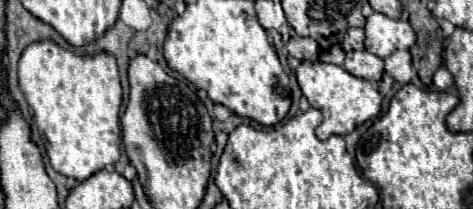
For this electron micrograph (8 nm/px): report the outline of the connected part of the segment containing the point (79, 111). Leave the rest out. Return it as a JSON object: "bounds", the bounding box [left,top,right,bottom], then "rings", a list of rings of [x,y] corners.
{"bounds":[19,40,121,182],"rings":[[[51,40],[35,42],[27,46],[19,60],[19,88],[33,110],[33,120],[47,138],[47,156],[55,172],[75,178],[79,182],[87,180],[95,172],[113,166],[121,156],[121,126],[119,126],[119,108],[121,108],[121,82],[117,74],[115,58],[109,54],[97,56],[77,56],[63,50]]]}

